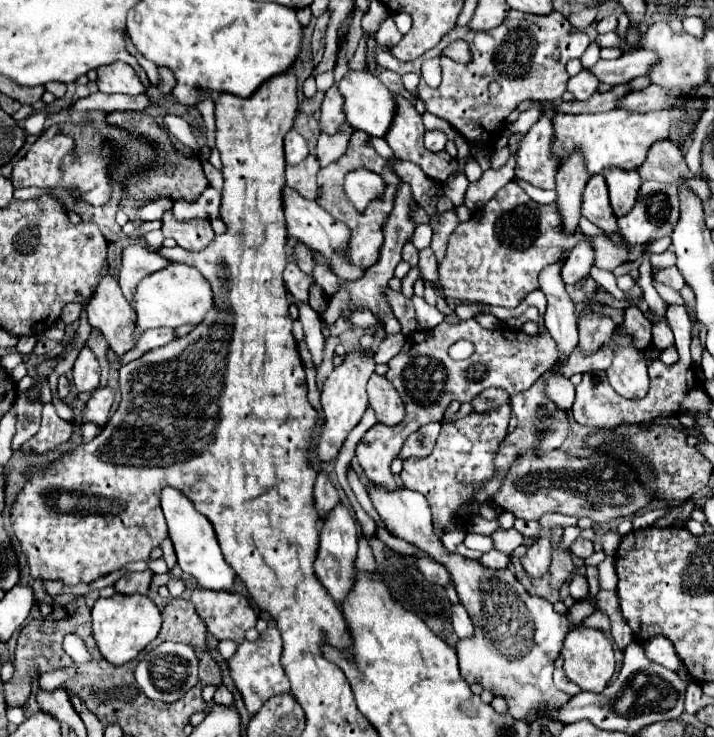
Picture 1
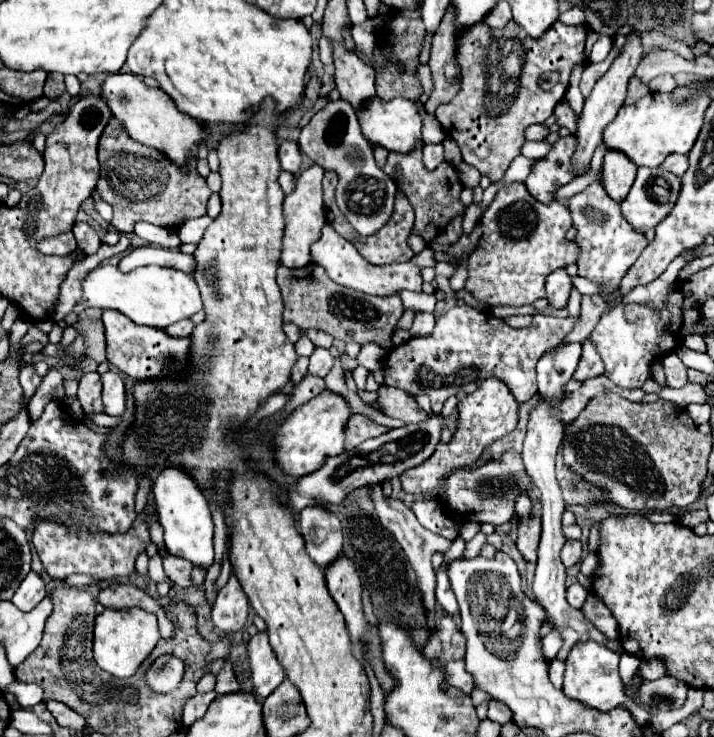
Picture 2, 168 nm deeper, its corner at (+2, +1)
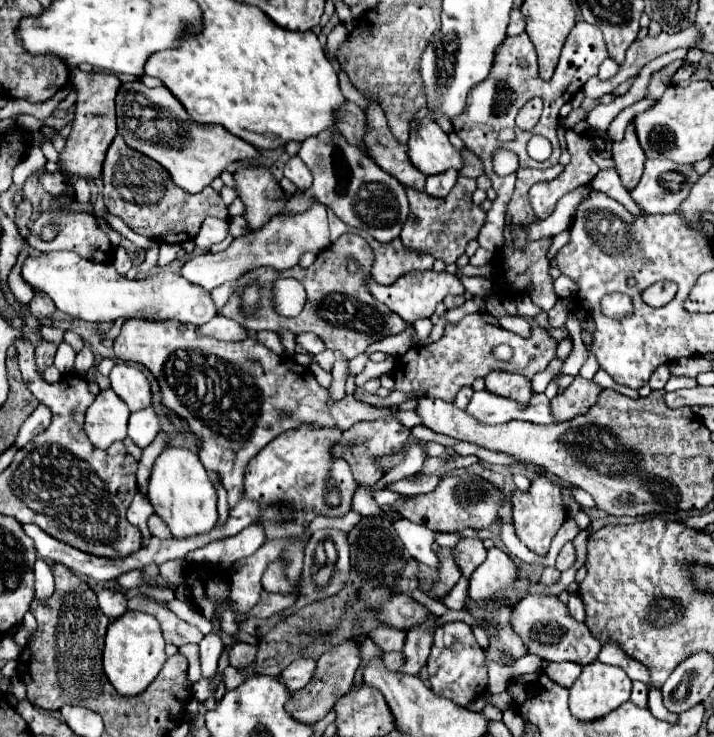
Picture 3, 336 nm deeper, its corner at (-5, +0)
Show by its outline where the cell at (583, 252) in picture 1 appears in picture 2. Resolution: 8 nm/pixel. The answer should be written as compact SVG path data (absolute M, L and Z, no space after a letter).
M557 268L547 276L547 300L555 308L563 308L567 304L571 292L571 276L565 268Z

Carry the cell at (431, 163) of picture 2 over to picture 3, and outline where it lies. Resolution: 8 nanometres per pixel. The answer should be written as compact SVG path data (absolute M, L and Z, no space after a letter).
M452 169L442 173L442 175L428 177L426 179L426 193L430 197L446 197L452 191L456 179L458 179L458 173L452 173Z

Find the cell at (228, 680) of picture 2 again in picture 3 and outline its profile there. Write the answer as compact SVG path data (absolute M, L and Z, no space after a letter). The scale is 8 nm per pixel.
M236 643L228 651L230 665L234 665L238 669L248 667L254 661L254 657L256 657L256 645L248 645L248 643Z

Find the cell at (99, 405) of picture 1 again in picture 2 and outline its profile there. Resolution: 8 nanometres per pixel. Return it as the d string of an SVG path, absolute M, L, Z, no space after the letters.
M113 370L103 374L103 408L109 416L121 416L125 410L125 386Z

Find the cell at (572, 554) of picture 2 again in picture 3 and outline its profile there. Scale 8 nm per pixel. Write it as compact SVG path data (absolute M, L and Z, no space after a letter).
M568 542L562 547L562 551L560 551L560 555L558 555L558 559L556 559L556 569L562 573L562 571L566 571L568 567L572 567L574 565L574 545L572 542Z

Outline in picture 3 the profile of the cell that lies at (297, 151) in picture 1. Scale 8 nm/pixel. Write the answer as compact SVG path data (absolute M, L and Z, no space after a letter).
M292 157L284 167L284 177L290 179L298 191L306 191L312 185L312 173L300 161L300 157Z

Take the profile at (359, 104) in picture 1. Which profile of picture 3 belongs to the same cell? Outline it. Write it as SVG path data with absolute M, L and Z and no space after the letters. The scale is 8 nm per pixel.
M422 119L420 125L410 129L410 159L424 175L444 173L454 169L460 173L464 159L460 149L456 149L448 135L430 119Z

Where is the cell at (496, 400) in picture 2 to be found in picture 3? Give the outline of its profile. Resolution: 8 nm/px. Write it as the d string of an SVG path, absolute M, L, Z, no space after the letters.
M504 371L488 373L486 389L502 397L510 397L518 403L526 403L532 397L530 381L524 375L516 375L516 373L504 373Z

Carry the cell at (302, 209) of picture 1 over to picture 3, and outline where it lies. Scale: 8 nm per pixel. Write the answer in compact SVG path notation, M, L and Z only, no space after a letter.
M418 271L418 273L408 273L404 277L400 277L394 285L386 287L386 285L376 285L376 281L368 279L368 287L370 293L384 305L388 305L390 311L394 311L396 315L400 315L406 323L414 323L418 319L428 319L434 315L434 309L440 301L444 301L446 295L462 295L464 287L460 283L458 277L450 275L450 273L436 273L436 271Z

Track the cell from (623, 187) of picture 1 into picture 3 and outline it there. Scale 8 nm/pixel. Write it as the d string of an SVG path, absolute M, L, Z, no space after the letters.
M632 123L626 127L626 135L620 143L612 145L612 159L616 161L616 171L628 191L632 191L644 169L644 151L640 149L640 143L636 141L636 131L632 129Z

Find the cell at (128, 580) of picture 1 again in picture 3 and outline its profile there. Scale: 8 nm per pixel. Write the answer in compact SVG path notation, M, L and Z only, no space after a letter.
M102 589L98 593L98 605L106 617L118 619L126 613L126 595L114 589Z

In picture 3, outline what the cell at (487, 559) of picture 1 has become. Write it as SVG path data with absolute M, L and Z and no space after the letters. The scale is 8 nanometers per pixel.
M462 537L454 545L454 559L462 569L462 575L470 577L470 573L486 559L486 549L478 537Z

